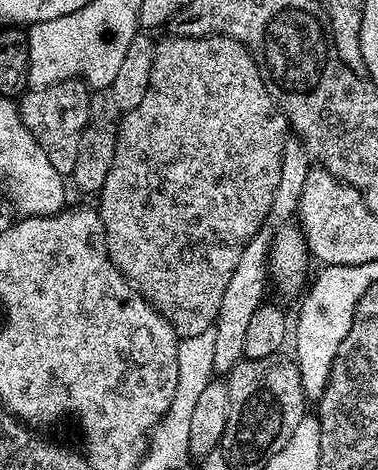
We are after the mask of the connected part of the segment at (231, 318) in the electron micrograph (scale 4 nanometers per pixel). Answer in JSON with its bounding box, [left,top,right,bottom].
[213,229,272,374]

